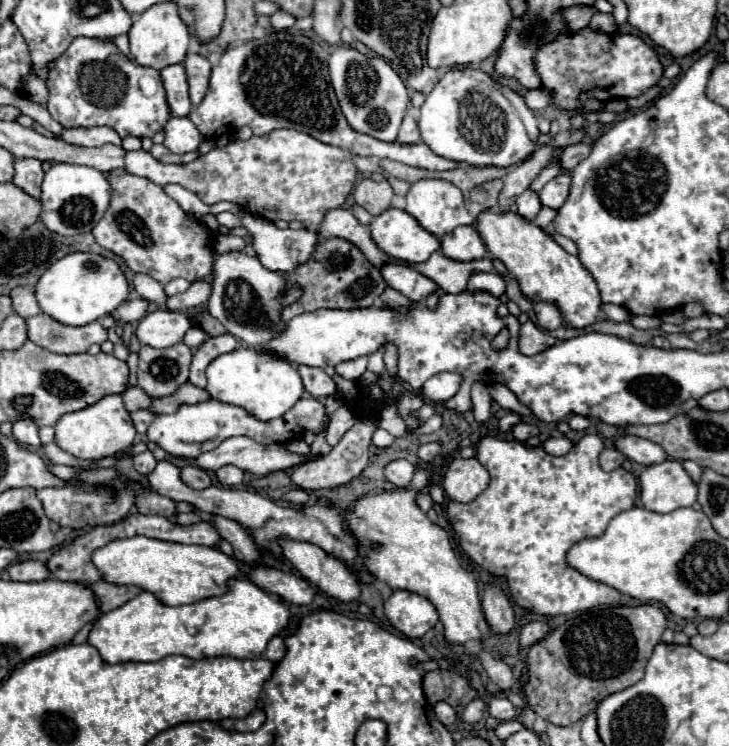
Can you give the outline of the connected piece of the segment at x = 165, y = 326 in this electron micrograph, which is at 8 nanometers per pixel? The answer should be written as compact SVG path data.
M165 308L149 312L143 320L137 324L137 340L141 346L151 348L169 348L183 340L185 332L195 326L193 318L183 312L171 312Z

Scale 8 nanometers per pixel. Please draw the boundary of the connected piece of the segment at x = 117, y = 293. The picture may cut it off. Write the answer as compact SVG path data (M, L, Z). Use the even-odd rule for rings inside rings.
M73 252L49 266L35 286L37 304L43 314L65 324L65 326L85 326L105 314L111 314L129 296L129 284L121 268L99 254Z

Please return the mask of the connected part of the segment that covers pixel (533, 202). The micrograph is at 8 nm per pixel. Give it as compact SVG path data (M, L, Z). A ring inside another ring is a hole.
M525 190L519 198L517 198L517 212L527 218L527 220L535 220L537 212L541 210L541 202L539 196L533 190Z

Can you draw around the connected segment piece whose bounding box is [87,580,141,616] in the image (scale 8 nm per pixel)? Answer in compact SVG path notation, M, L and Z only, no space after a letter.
M97 580L87 586L95 594L95 598L99 600L99 612L101 612L99 616L119 608L121 604L125 604L127 600L135 598L141 592L141 588L137 588L137 586L115 586L115 584L107 584L103 580Z

